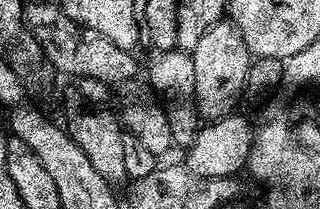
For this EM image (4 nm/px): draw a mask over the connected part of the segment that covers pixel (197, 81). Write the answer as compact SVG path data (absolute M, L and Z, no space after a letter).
M221 21L212 25L192 50L192 57L194 57L194 63L192 62L192 99L197 106L199 116L206 121L223 119L237 108L234 106L238 103L238 94L241 96L245 92L248 69L252 62L248 45L244 45L244 37L240 37L240 29L236 29L229 21Z

